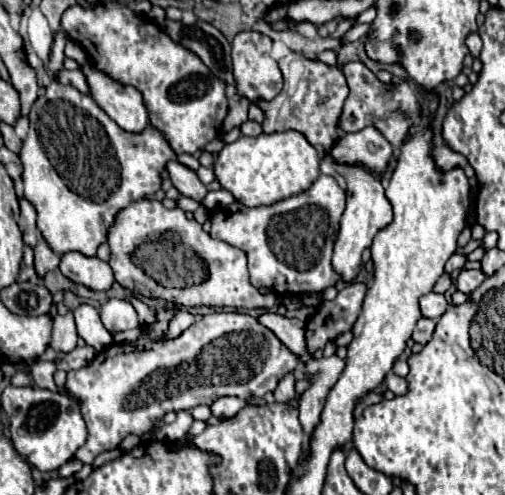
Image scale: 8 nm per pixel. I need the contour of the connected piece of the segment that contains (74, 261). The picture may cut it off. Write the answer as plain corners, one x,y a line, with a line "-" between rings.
79,251
61,255
59,269
71,281
83,283
95,291
107,291
113,285
113,271
109,263
101,261
99,257
87,257

